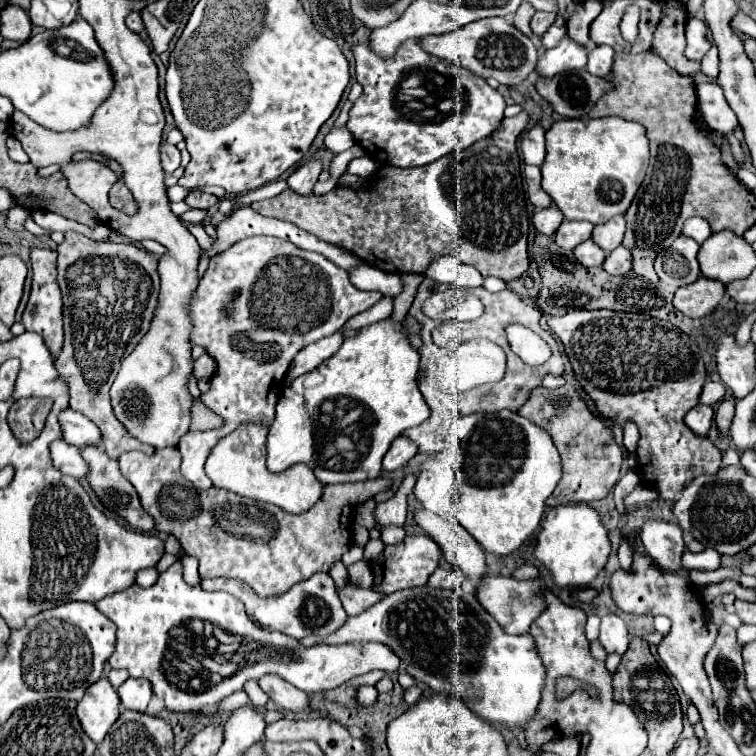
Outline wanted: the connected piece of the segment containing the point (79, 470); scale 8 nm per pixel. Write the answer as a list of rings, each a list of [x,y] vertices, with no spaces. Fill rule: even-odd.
[[[56,440],[52,442],[50,448],[50,456],[52,456],[52,464],[56,464],[56,468],[68,476],[74,478],[82,478],[88,474],[88,466],[80,456],[80,450],[76,446],[66,444],[64,440]]]

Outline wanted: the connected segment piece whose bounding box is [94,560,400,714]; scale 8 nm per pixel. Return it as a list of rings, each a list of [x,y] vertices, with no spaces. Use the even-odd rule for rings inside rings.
[[[176,560],[166,572],[162,572],[154,586],[140,588],[132,584],[124,592],[114,592],[112,596],[104,596],[94,604],[106,618],[116,624],[116,648],[108,660],[112,668],[124,668],[132,678],[144,678],[152,684],[152,690],[158,698],[164,700],[170,712],[202,712],[206,708],[216,708],[218,702],[242,690],[248,680],[260,680],[260,676],[274,674],[292,686],[304,690],[306,694],[318,694],[326,690],[334,690],[354,676],[366,674],[370,670],[384,670],[392,674],[400,666],[400,658],[384,644],[366,642],[362,646],[356,644],[340,644],[340,646],[302,646],[296,638],[258,628],[252,620],[248,620],[244,606],[234,596],[226,592],[208,592],[202,590],[200,584],[190,586],[182,578],[180,560]]]

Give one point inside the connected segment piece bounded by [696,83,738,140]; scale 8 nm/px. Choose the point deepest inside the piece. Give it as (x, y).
(710, 99)

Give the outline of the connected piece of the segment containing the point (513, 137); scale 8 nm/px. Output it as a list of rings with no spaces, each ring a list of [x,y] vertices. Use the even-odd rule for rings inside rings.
[[[520,112],[514,118],[504,118],[496,132],[466,150],[452,152],[442,156],[440,160],[420,166],[420,168],[396,168],[396,166],[382,166],[372,176],[364,180],[362,188],[350,186],[336,186],[332,192],[324,196],[300,196],[292,190],[284,190],[282,194],[254,202],[252,208],[262,216],[272,216],[280,220],[294,222],[302,230],[316,234],[318,238],[338,244],[344,250],[352,252],[366,264],[380,268],[384,272],[396,274],[424,274],[428,264],[436,256],[456,256],[464,264],[476,266],[482,276],[496,276],[504,282],[512,282],[520,278],[528,266],[528,212],[526,212],[526,198],[522,188],[520,176],[520,158],[516,150],[518,134],[526,128],[528,114]]]

